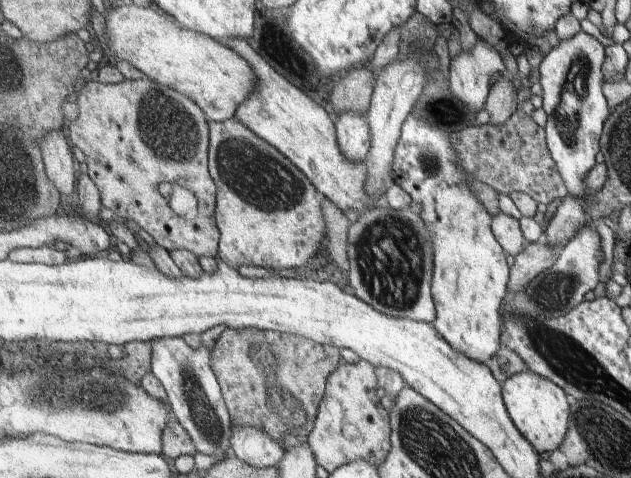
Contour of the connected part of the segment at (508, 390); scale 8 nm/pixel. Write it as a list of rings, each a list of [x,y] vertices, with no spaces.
[[[527,371],[517,373],[503,384],[504,401],[513,422],[539,452],[553,452],[565,442],[571,416],[571,398],[556,382]]]

